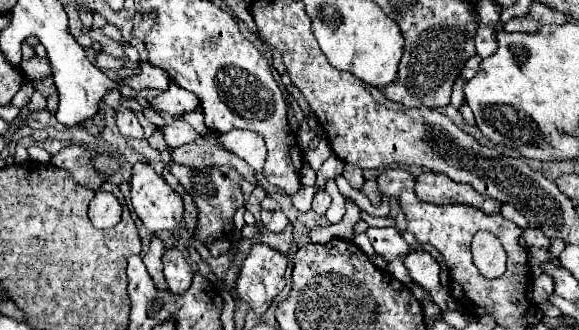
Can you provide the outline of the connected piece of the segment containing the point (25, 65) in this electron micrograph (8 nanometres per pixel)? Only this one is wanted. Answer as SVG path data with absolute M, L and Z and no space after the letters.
M34 56L29 60L22 60L20 67L27 77L37 80L52 76L49 60Z

